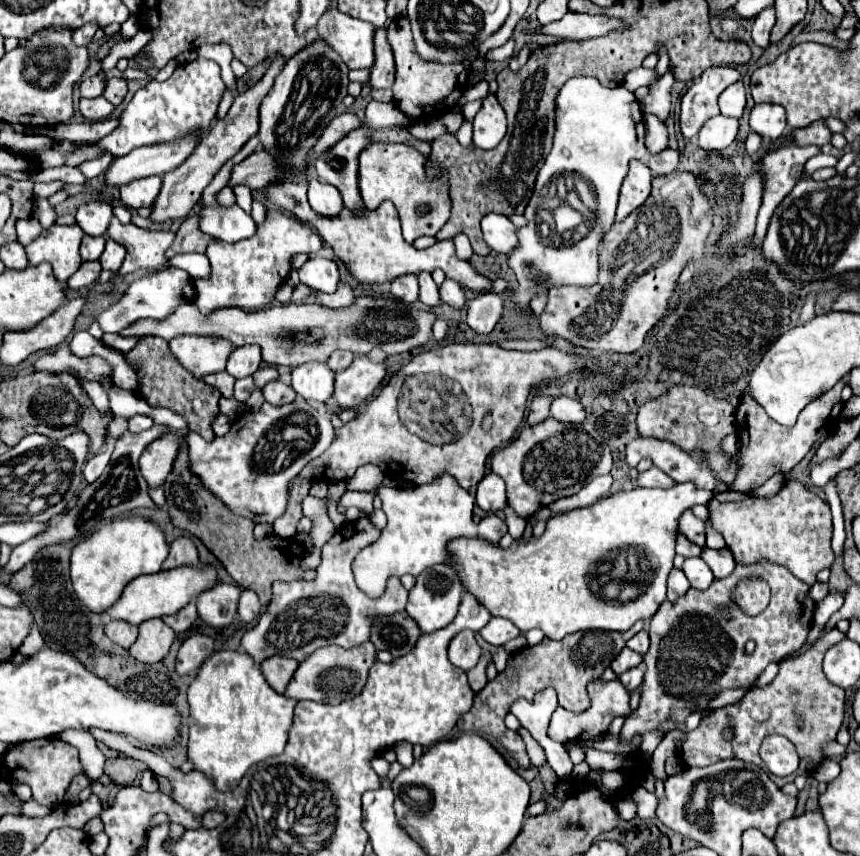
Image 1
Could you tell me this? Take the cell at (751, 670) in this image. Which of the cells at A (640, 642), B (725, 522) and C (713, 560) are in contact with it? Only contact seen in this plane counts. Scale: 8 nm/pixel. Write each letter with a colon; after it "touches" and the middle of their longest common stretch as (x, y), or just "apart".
A: touches (649, 642)
B: touches (777, 564)
C: touches (727, 575)

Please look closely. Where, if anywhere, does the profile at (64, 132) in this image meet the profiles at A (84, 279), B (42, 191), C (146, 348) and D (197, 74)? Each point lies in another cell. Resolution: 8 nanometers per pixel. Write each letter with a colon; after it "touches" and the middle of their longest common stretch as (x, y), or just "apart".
A: apart
B: apart
C: apart
D: touches (100, 138)

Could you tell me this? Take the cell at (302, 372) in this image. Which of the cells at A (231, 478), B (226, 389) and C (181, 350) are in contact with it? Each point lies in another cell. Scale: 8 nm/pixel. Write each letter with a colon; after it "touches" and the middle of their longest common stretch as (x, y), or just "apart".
A: touches (305, 399)
B: apart
C: apart

